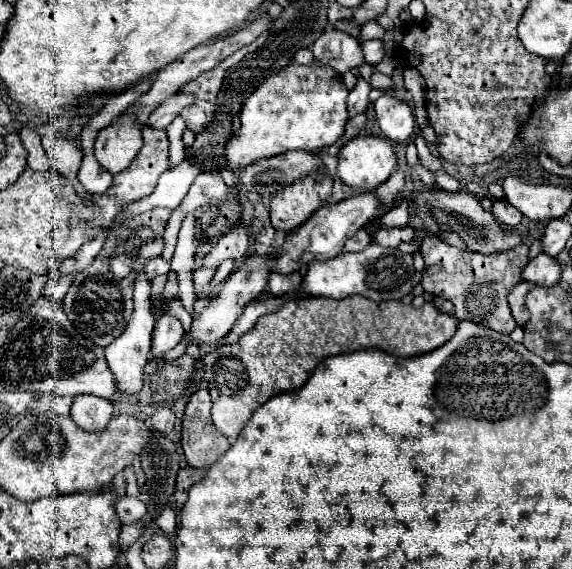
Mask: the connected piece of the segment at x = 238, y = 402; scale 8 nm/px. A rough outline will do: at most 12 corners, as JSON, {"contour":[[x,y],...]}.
{"contour":[[287,299],[203,355],[235,439],[325,357],[413,357],[455,335],[433,303]]}

